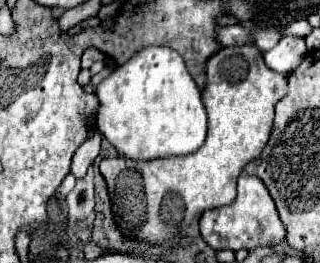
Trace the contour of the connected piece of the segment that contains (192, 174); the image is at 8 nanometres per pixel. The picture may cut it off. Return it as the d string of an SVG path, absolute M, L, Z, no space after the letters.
M251 43L221 47L207 61L207 81L201 91L207 111L207 139L195 153L139 163L127 157L101 161L101 165L119 165L117 185L113 183L113 193L109 191L109 195L115 223L123 235L133 235L147 243L163 243L179 233L183 219L189 225L195 215L233 203L239 173L249 161L259 157L269 139L273 107L287 95L287 75L269 69L263 53Z

